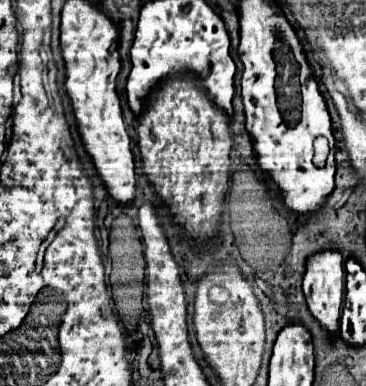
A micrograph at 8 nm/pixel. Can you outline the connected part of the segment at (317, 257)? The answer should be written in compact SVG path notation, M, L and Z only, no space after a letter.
M340 249L316 251L306 259L306 273L304 273L304 281L302 281L306 303L308 303L308 309L312 311L312 315L330 333L338 331L340 309L342 309L342 299L344 299L344 285L346 285L346 271L344 271L344 257L342 257Z

